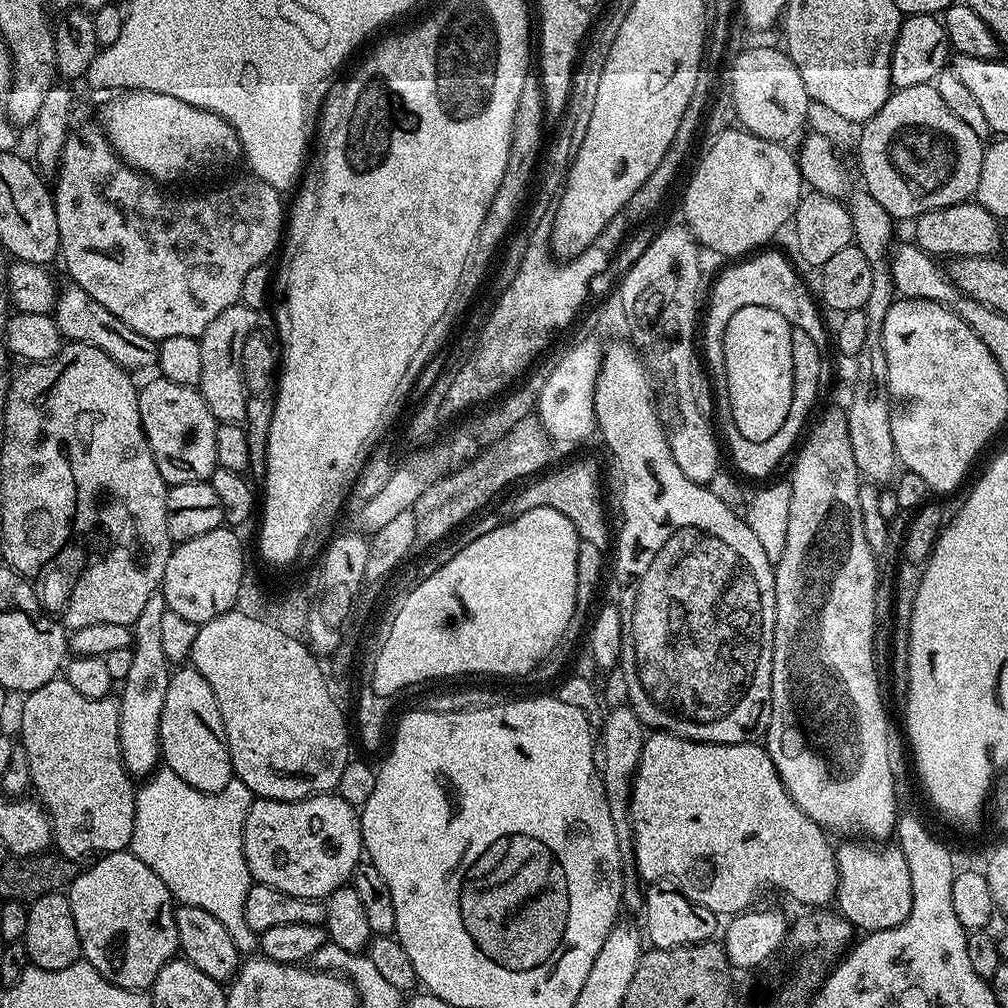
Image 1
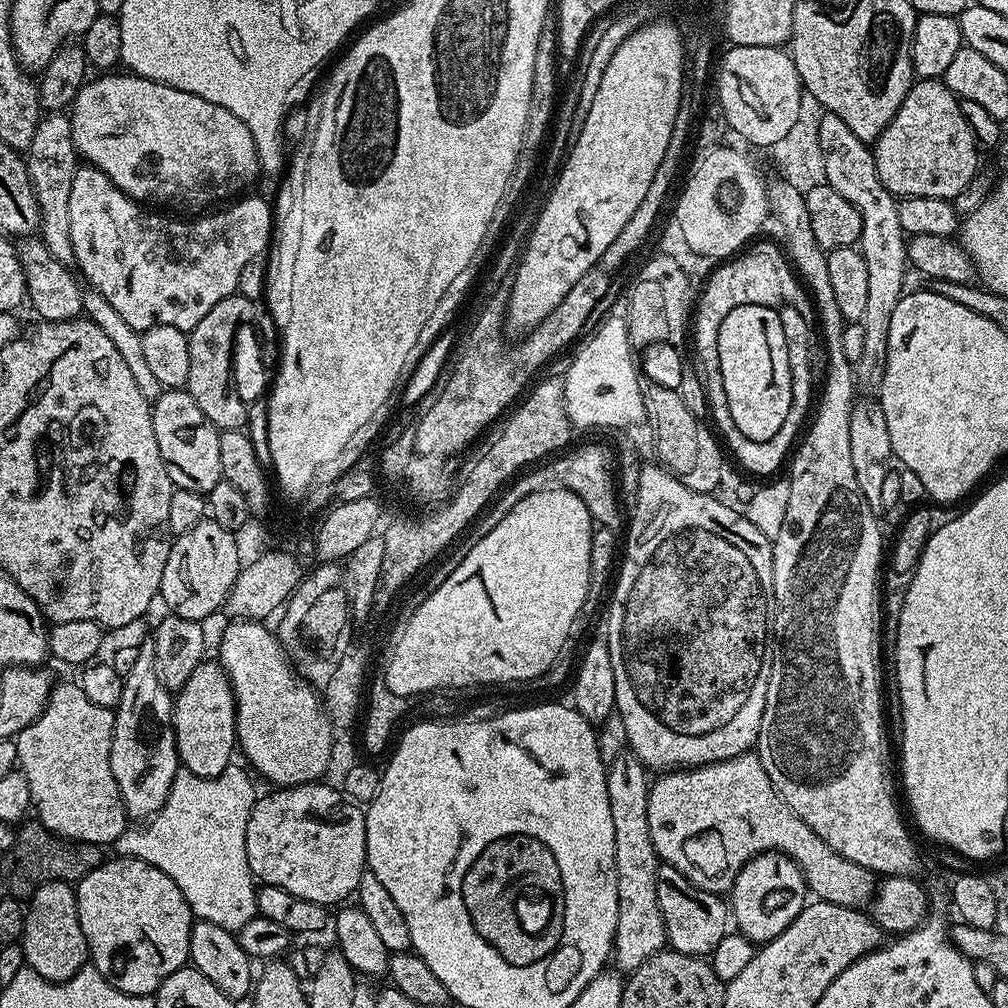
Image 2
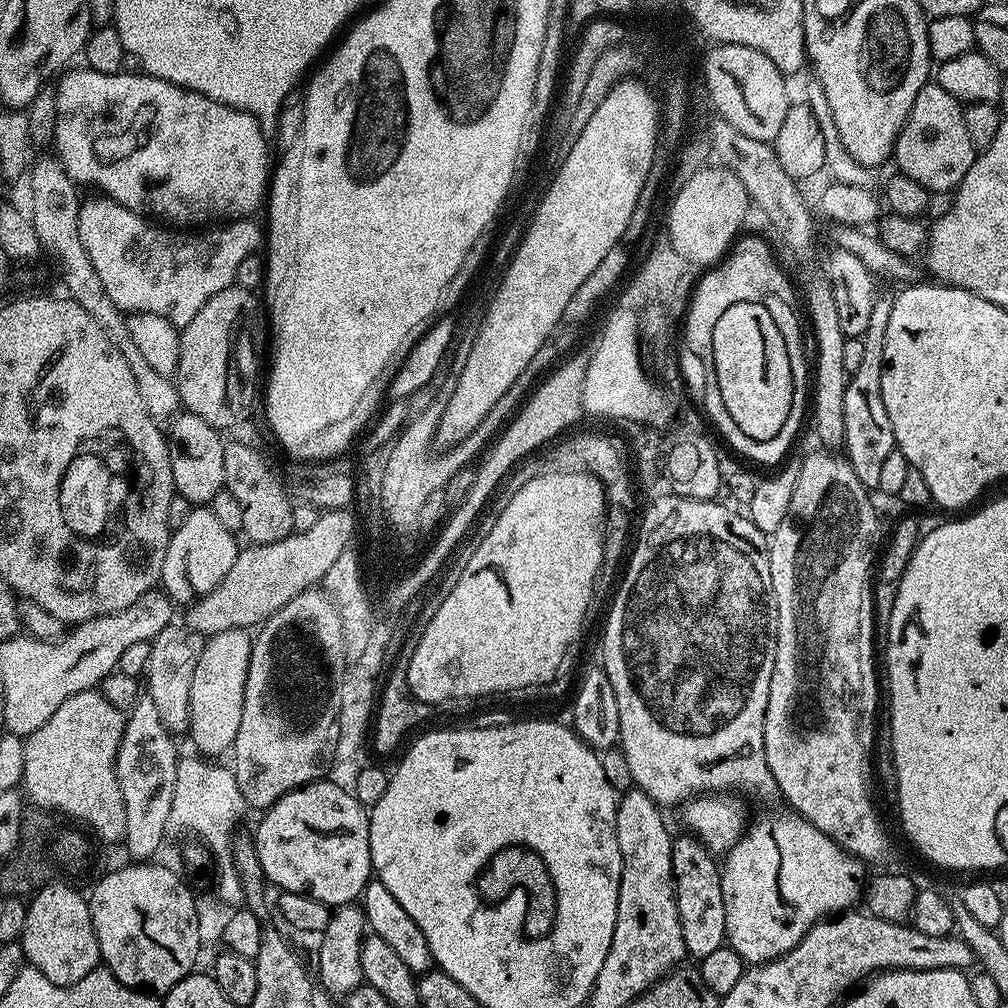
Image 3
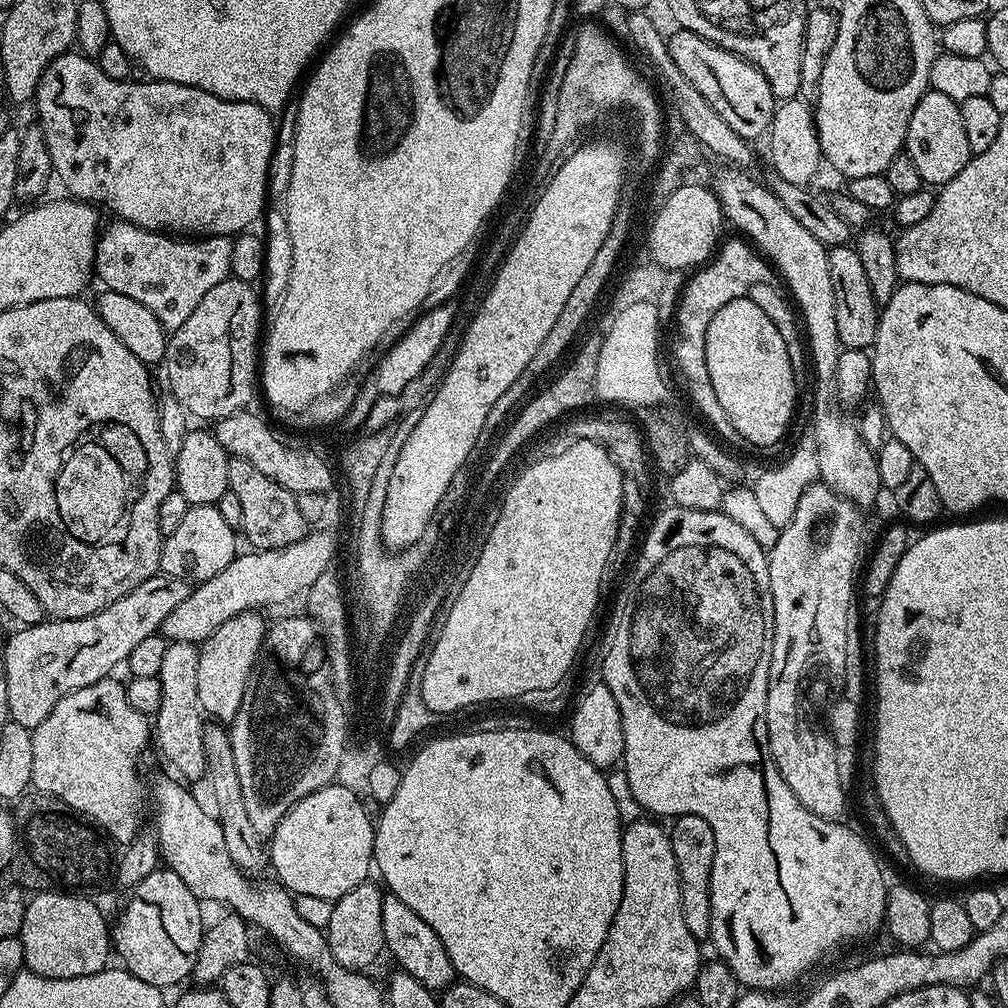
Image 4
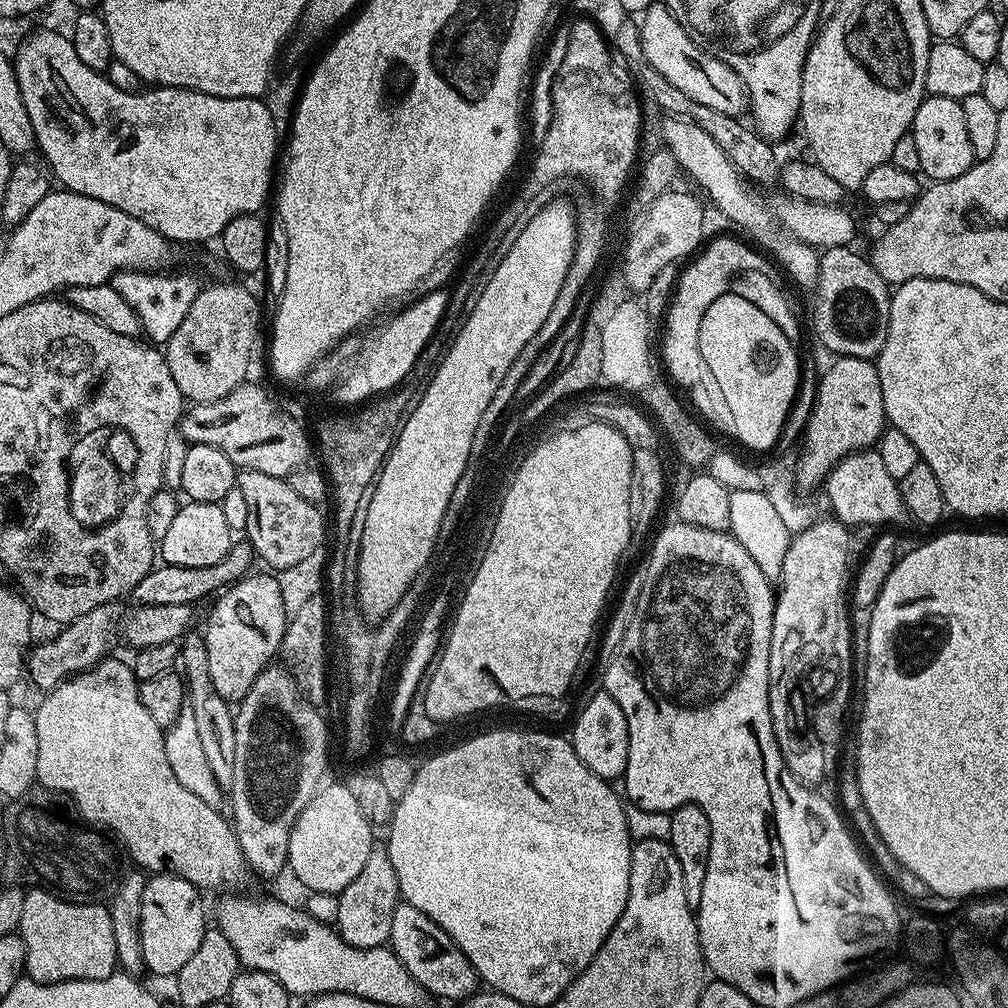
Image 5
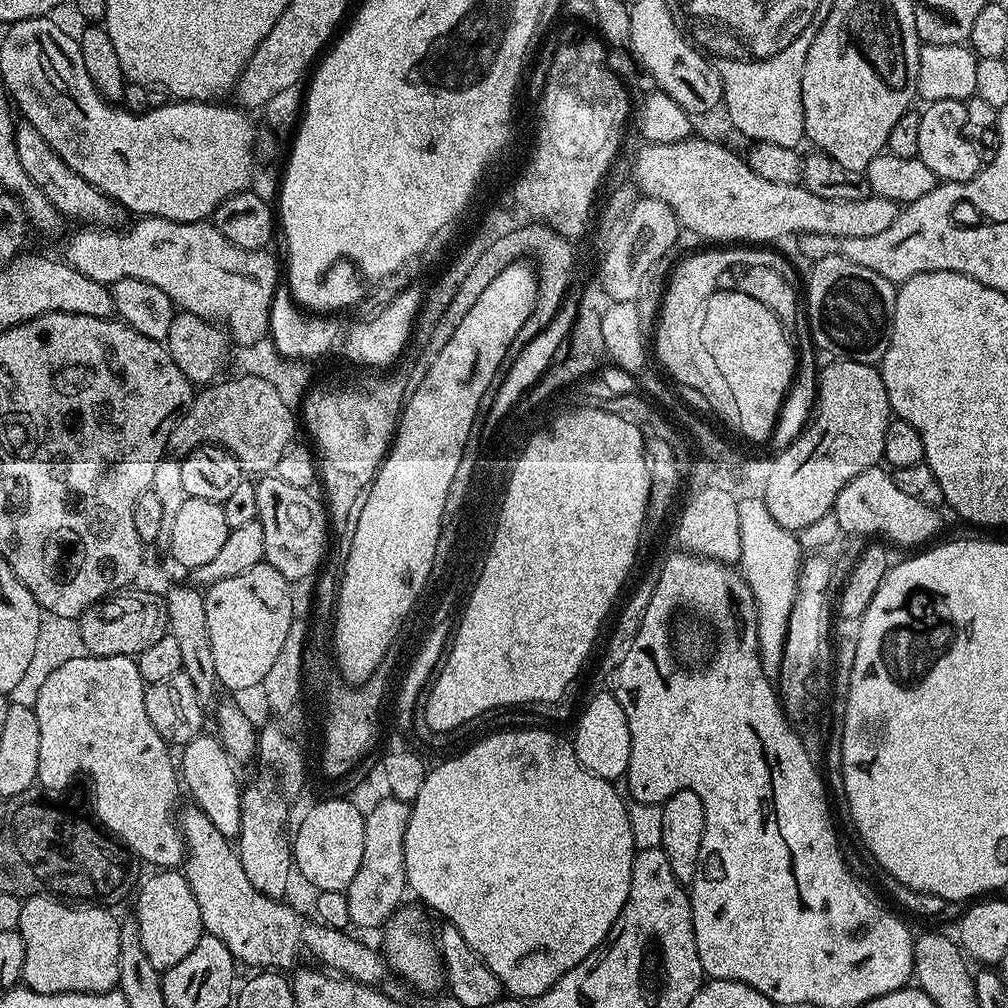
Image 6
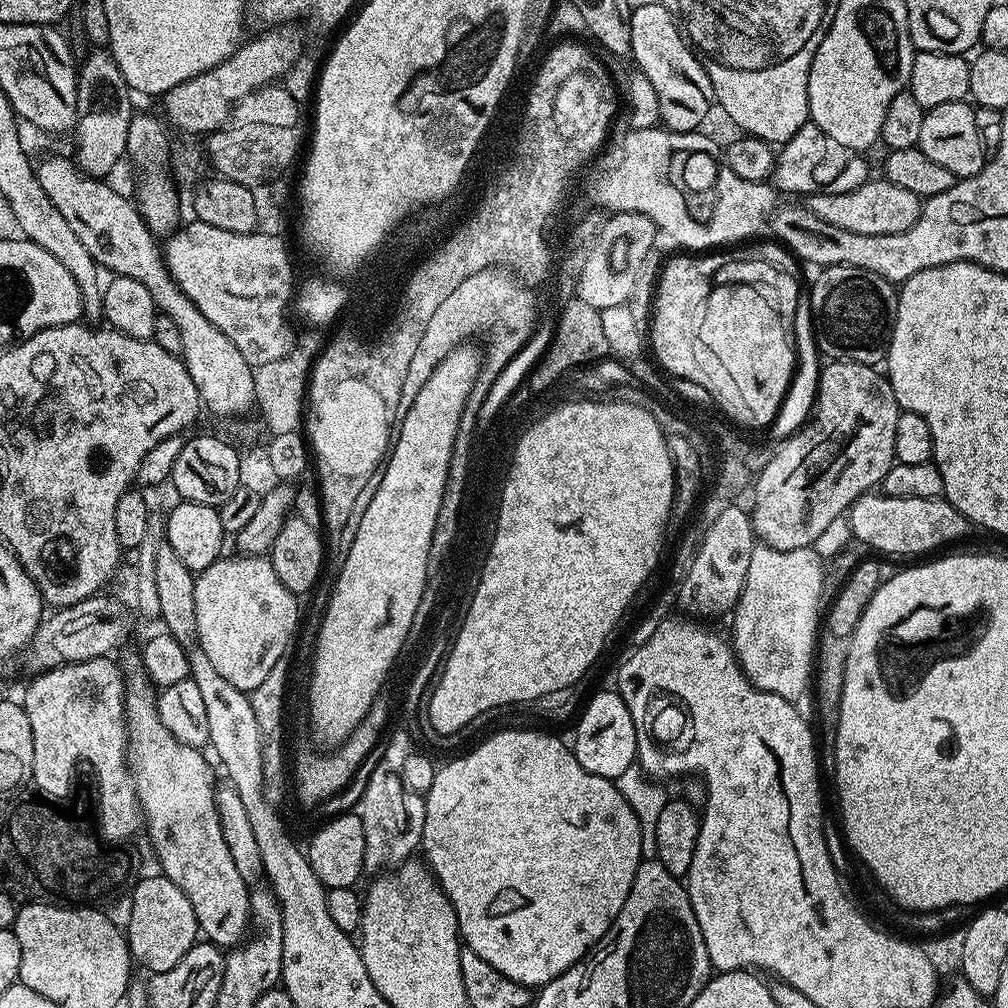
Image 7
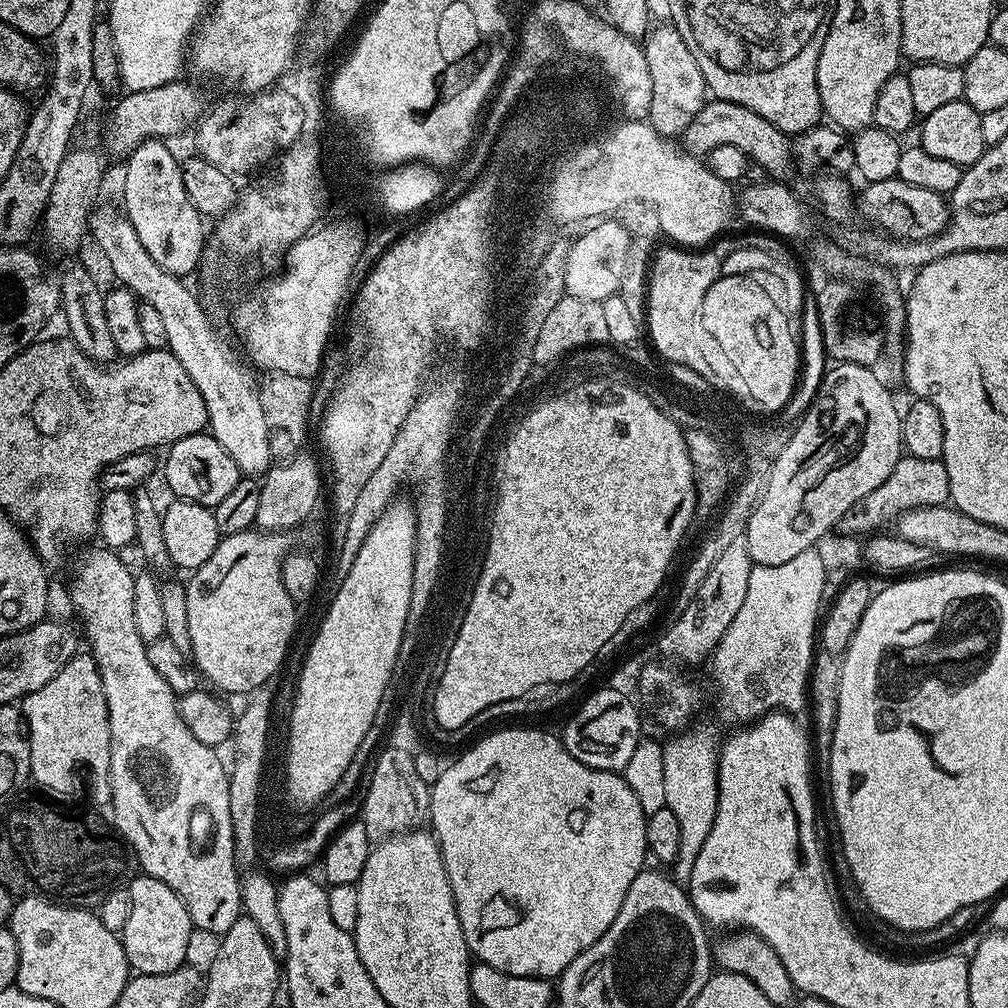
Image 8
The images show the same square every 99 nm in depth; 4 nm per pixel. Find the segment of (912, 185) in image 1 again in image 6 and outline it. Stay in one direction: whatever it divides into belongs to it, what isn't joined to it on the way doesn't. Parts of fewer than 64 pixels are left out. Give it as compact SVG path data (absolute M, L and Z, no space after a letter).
M934 100L925 108L928 109L920 112L918 124L920 160L926 162L927 168L934 170L937 181L953 184L974 178L980 172L982 159L979 150L972 145L973 137L968 133L967 103L962 100Z

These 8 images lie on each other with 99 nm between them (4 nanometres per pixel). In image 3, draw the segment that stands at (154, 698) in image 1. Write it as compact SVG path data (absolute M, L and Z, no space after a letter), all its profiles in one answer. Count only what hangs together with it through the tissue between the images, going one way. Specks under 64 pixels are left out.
M147 694L141 695L135 706L127 713L124 722L124 733L116 751L116 777L118 786L122 790L122 802L126 810L126 830L122 841L123 847L128 847L128 852L133 861L148 862L164 844L164 834L169 833L171 806L174 799L174 786L178 751L173 733L162 726L162 717L159 716L154 702Z

